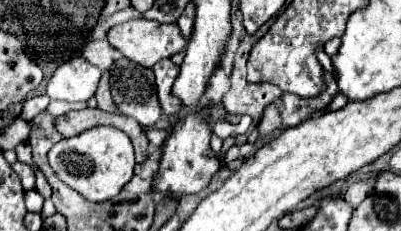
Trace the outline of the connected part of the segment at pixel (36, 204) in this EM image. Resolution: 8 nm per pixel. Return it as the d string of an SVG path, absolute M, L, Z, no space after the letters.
M31 189L31 191L25 191L25 205L27 205L27 211L41 211L43 207L43 197L39 195L37 189Z

